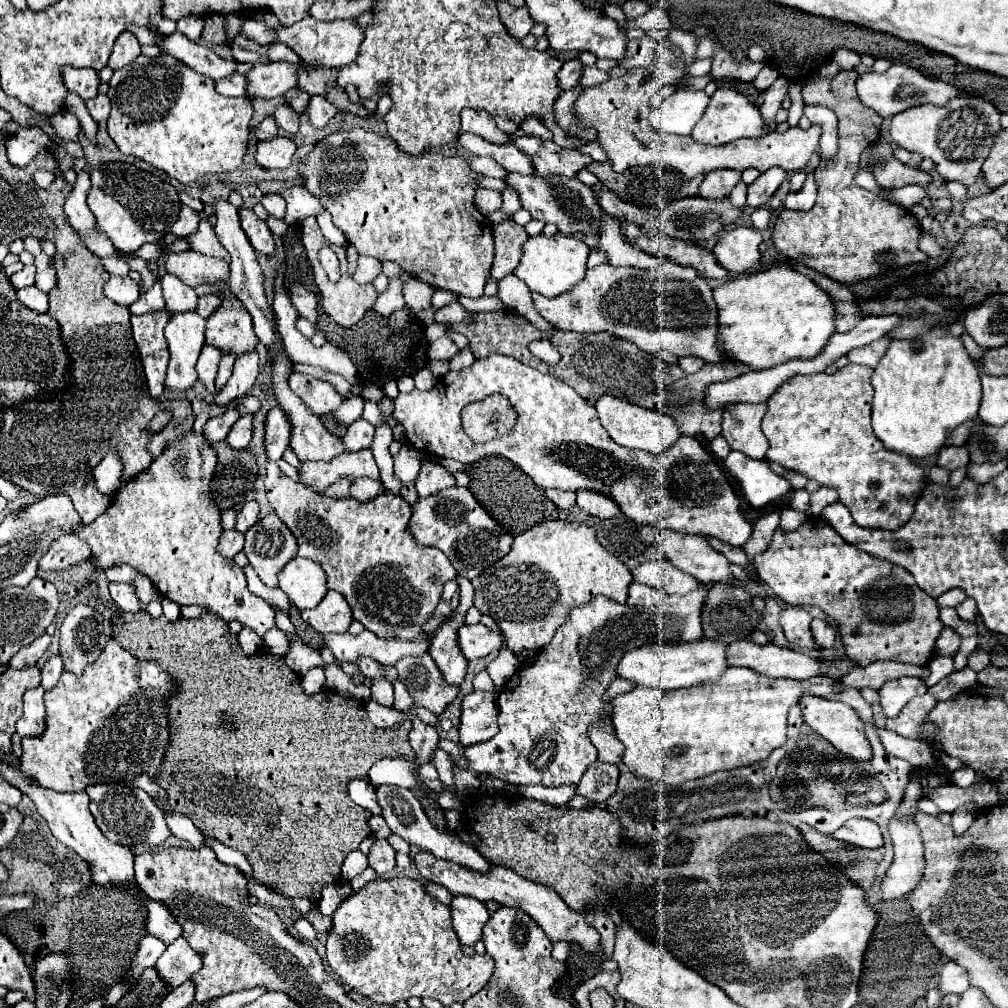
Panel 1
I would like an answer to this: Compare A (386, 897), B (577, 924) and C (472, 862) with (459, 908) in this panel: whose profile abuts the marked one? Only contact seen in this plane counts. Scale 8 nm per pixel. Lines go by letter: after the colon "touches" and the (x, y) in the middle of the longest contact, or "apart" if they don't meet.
A: touches (453, 927)
B: touches (469, 895)
C: apart

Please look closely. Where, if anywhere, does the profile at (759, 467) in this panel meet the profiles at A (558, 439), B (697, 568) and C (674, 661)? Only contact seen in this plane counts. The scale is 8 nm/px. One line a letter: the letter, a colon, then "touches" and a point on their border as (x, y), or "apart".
A: touches (731, 476)
B: apart
C: apart

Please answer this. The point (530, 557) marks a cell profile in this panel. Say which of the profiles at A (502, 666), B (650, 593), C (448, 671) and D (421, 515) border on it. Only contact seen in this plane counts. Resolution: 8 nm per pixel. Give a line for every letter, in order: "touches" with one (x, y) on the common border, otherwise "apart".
A: touches (508, 646)
B: touches (628, 591)
C: touches (473, 593)
D: touches (496, 560)

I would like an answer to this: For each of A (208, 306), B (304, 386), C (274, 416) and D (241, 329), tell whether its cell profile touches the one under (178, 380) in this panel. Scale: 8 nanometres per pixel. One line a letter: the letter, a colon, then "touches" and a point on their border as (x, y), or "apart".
A: touches (199, 315)
B: apart
C: apart
D: touches (204, 331)

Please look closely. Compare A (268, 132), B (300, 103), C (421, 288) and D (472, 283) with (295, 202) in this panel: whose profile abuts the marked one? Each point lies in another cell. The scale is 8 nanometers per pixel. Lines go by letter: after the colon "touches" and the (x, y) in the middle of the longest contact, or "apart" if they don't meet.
A: apart
B: apart
C: apart
D: touches (315, 196)

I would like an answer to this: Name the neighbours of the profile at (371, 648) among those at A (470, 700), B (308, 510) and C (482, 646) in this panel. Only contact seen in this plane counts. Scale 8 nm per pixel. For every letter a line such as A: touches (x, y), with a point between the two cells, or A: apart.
A: apart
B: touches (392, 638)
C: apart

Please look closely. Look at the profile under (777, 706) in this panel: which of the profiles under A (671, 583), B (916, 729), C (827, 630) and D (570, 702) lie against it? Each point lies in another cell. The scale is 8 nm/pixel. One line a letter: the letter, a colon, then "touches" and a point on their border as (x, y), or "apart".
A: apart
B: apart
C: apart
D: touches (610, 710)

